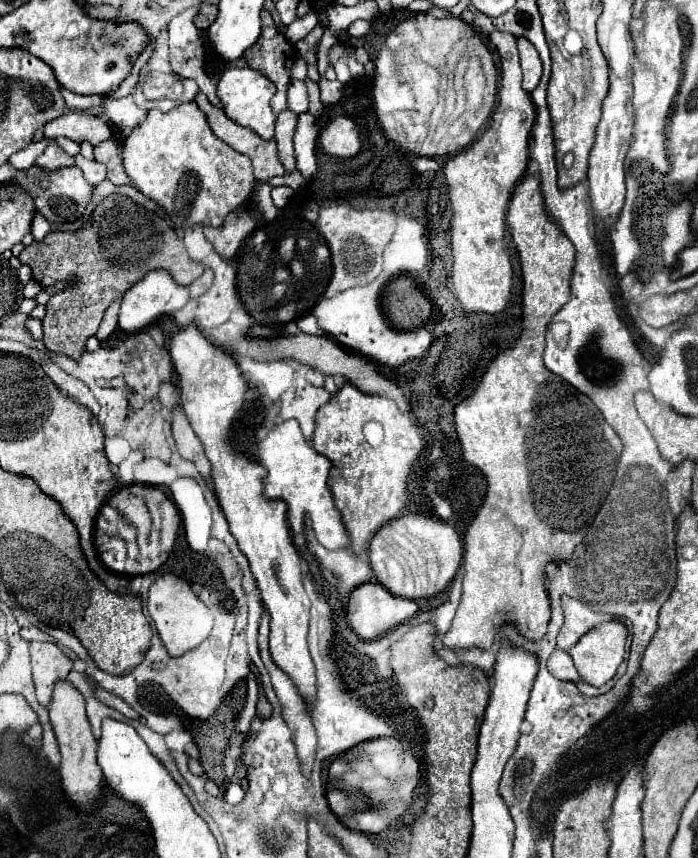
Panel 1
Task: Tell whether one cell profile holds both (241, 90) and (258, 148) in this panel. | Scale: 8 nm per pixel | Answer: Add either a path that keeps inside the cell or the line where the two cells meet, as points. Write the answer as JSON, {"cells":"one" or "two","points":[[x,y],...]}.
{"cells":"two","points":[[221,106],[224,113],[238,123],[238,125],[249,127],[266,141],[273,140]]}

